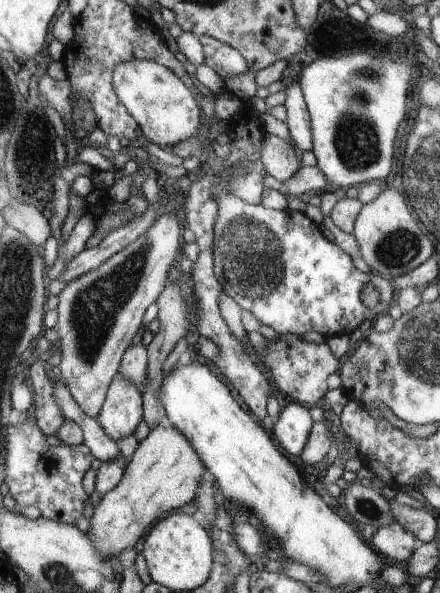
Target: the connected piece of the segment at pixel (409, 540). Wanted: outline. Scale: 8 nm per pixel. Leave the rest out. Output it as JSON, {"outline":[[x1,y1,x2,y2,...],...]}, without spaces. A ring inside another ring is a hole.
{"outline":[[393,522,389,526,381,526,375,530,369,538,371,546,383,554,383,558,393,562,407,562,413,556,415,550,424,542,415,538,409,530,405,530,399,522]]}

